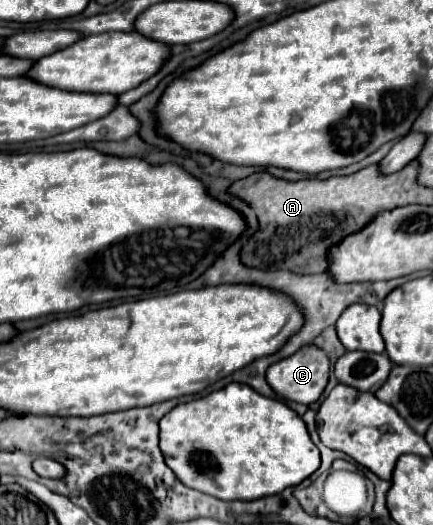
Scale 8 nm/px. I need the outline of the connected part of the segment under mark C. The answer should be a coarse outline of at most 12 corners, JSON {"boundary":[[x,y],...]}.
{"boundary":[[308,345],[272,363],[266,381],[284,399],[310,405],[330,373]]}

